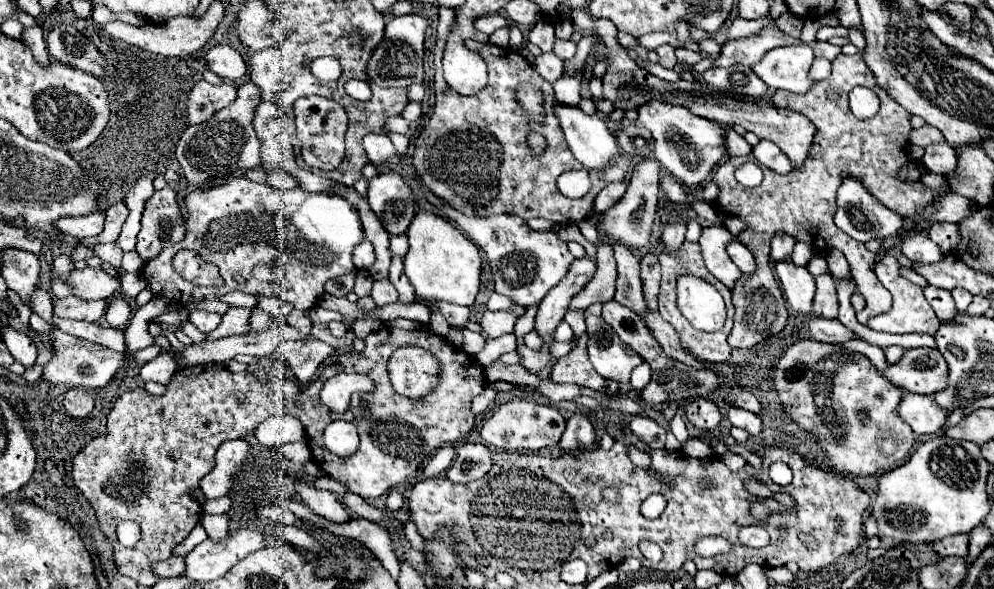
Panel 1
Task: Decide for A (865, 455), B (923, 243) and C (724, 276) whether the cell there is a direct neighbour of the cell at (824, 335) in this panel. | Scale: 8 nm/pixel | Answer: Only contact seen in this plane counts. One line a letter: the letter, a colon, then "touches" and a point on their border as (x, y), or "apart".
A: touches (822, 341)
B: apart
C: apart

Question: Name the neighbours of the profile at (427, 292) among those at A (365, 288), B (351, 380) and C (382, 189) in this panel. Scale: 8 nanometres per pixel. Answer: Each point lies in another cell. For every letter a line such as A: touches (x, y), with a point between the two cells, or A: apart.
A: apart
B: apart
C: touches (410, 221)

